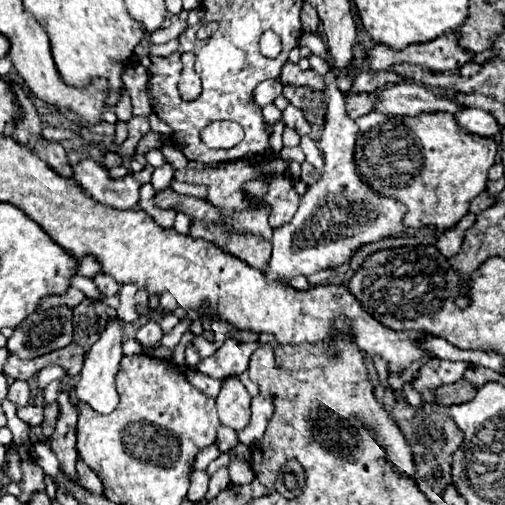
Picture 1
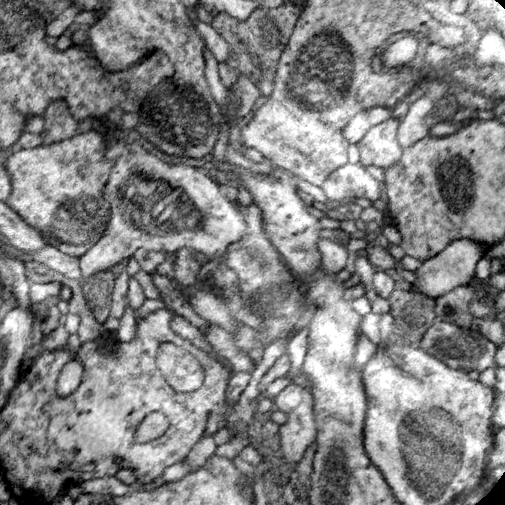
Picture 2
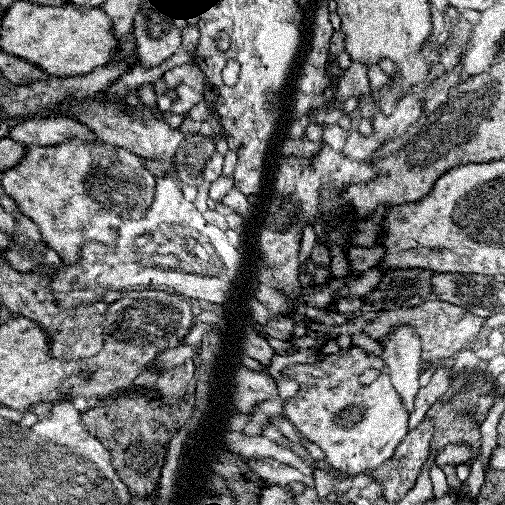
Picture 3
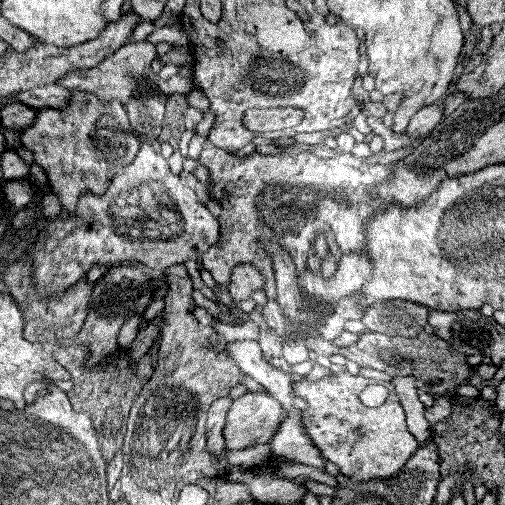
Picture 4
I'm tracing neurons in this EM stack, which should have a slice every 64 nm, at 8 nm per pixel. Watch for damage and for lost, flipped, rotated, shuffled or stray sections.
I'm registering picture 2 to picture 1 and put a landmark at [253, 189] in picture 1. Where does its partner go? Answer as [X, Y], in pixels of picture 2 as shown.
[205, 301]

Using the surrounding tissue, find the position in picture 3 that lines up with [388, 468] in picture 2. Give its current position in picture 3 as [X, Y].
[485, 168]

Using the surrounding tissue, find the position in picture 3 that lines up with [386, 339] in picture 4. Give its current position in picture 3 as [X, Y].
[386, 314]

